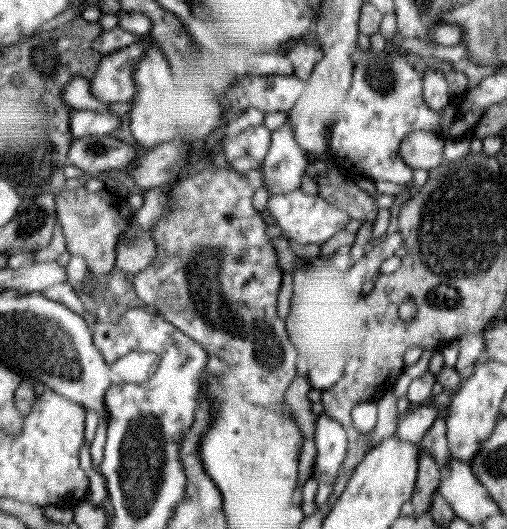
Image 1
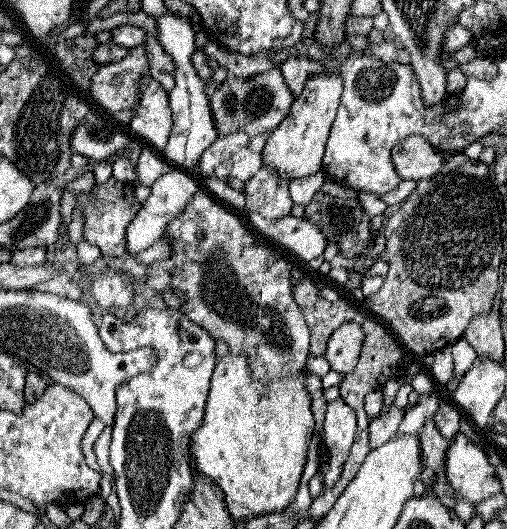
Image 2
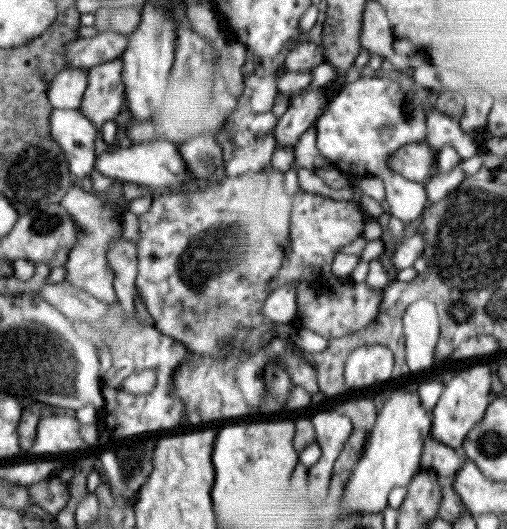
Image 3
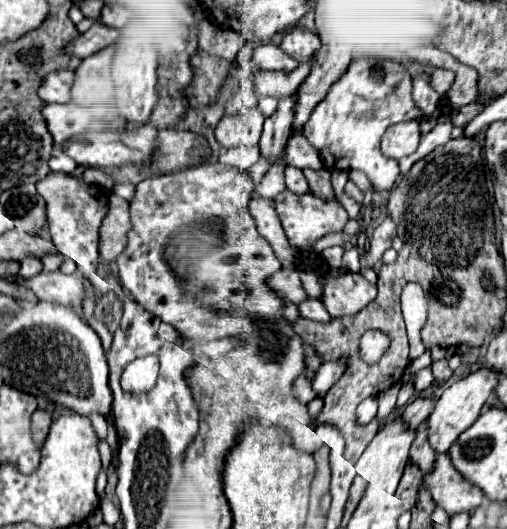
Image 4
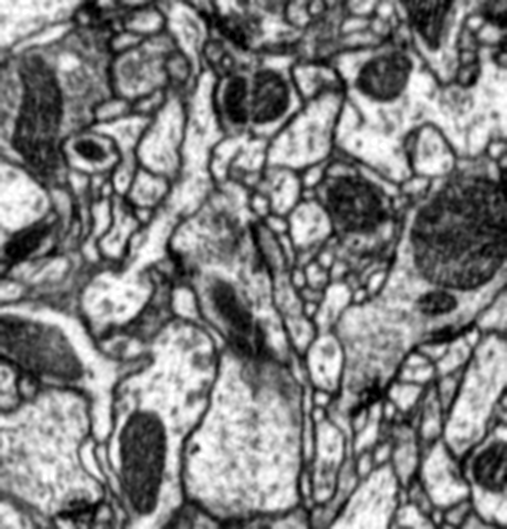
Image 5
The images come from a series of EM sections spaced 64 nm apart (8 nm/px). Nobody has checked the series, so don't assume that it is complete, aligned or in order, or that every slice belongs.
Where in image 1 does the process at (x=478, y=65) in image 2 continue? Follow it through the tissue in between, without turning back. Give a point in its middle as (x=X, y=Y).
(x=476, y=74)

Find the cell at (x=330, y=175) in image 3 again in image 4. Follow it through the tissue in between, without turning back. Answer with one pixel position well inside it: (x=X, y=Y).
(x=320, y=183)

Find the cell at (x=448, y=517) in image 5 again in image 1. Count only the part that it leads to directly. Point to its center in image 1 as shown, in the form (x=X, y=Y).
(x=497, y=526)

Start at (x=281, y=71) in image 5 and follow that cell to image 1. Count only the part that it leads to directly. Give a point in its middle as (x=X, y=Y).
(x=270, y=93)

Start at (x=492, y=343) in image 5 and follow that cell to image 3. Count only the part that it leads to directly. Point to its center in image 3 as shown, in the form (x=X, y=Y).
(x=465, y=403)

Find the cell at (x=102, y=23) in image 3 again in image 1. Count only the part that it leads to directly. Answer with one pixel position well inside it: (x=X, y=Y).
(x=111, y=4)

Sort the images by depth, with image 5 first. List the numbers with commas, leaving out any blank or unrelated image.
5, 2, 1, 4, 3

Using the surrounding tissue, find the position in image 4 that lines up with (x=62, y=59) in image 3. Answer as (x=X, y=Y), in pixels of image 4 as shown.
(x=47, y=54)

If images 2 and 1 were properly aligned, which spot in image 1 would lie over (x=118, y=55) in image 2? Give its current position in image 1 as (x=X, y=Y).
(x=130, y=42)

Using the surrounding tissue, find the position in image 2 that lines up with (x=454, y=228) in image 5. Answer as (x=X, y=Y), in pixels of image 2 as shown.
(x=438, y=226)

